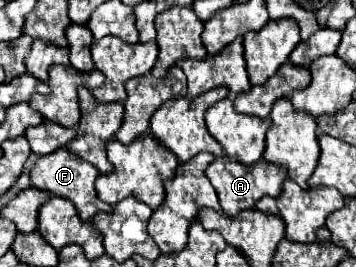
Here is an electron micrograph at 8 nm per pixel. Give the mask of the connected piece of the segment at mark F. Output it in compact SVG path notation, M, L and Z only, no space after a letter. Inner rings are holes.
M59 149L59 151L51 153L51 155L39 157L37 163L35 163L33 169L31 169L31 183L33 183L37 189L49 191L53 197L63 197L63 199L71 201L71 203L75 205L77 215L79 215L81 221L91 221L91 217L93 217L95 213L99 213L99 211L105 211L105 213L111 211L111 205L103 205L103 201L99 201L99 199L95 197L93 183L95 183L97 177L99 177L99 171L97 171L91 163L87 163L87 161L83 161L83 159L79 159L79 157L75 157L75 155L69 153L67 149Z

